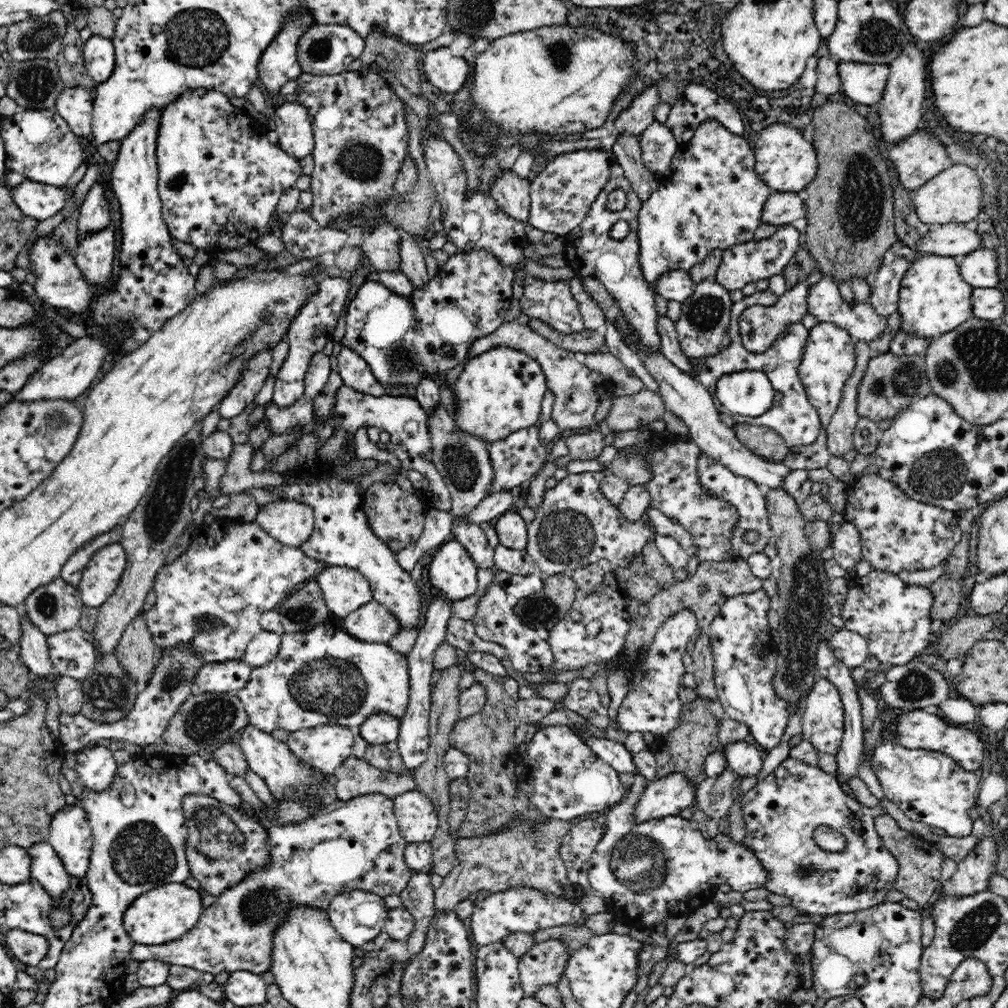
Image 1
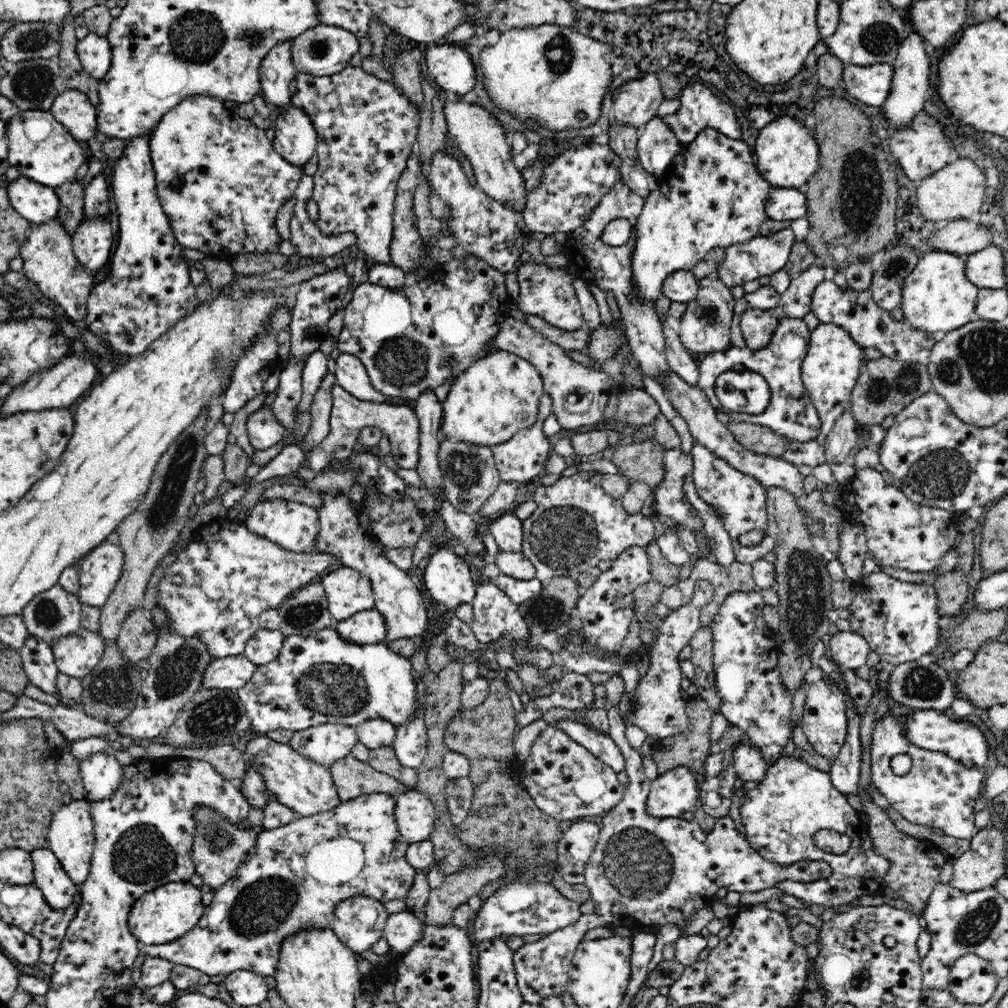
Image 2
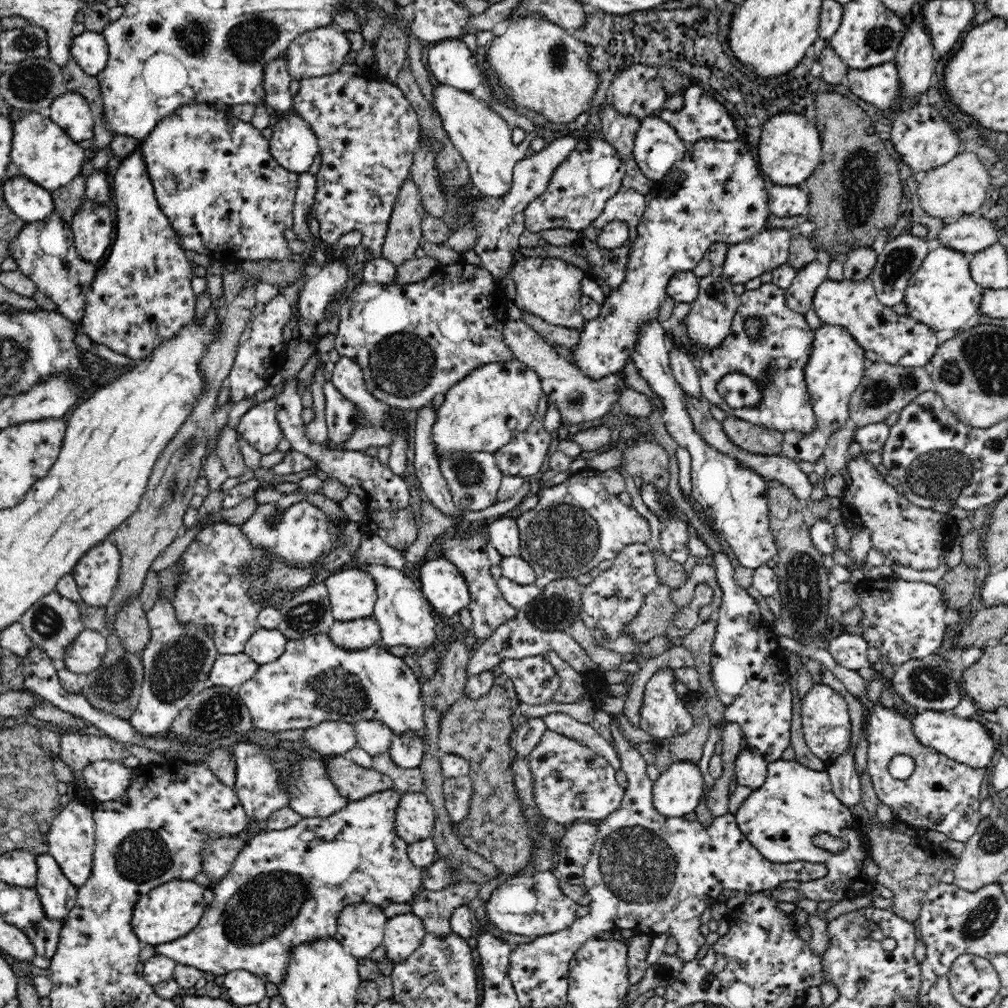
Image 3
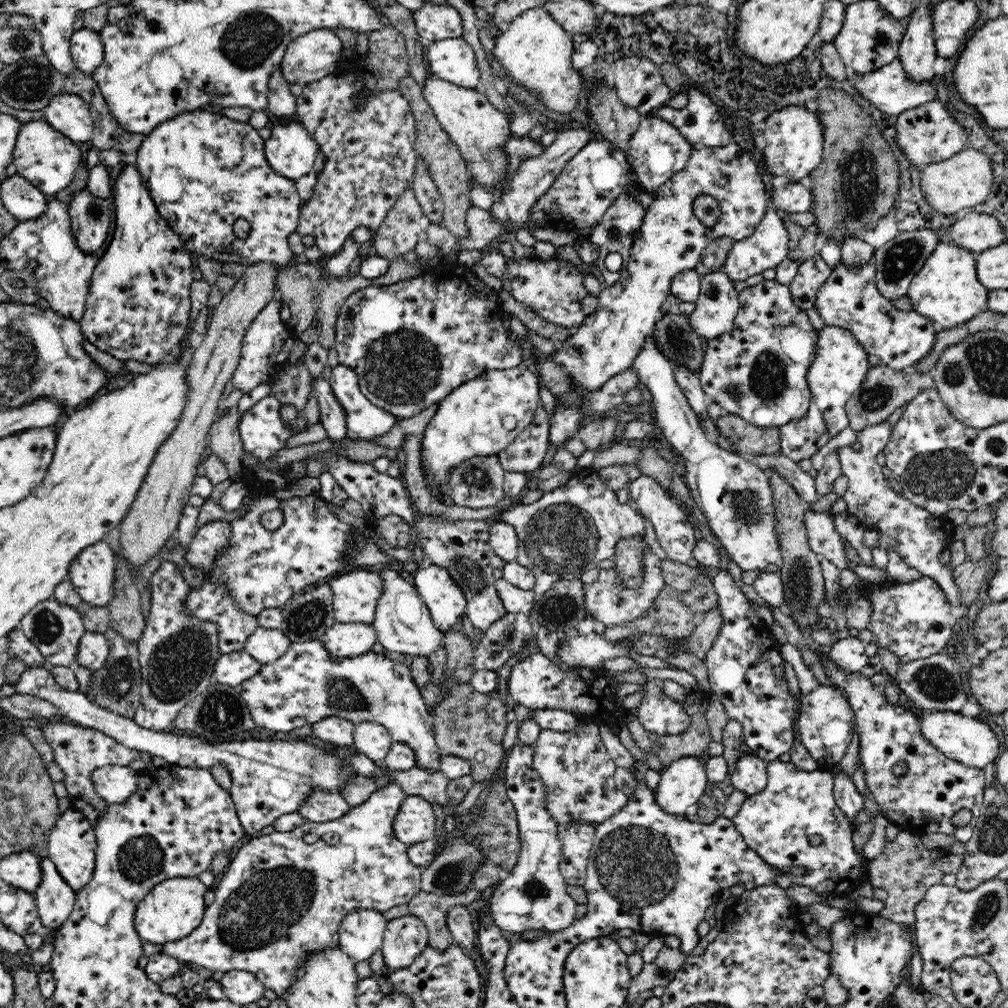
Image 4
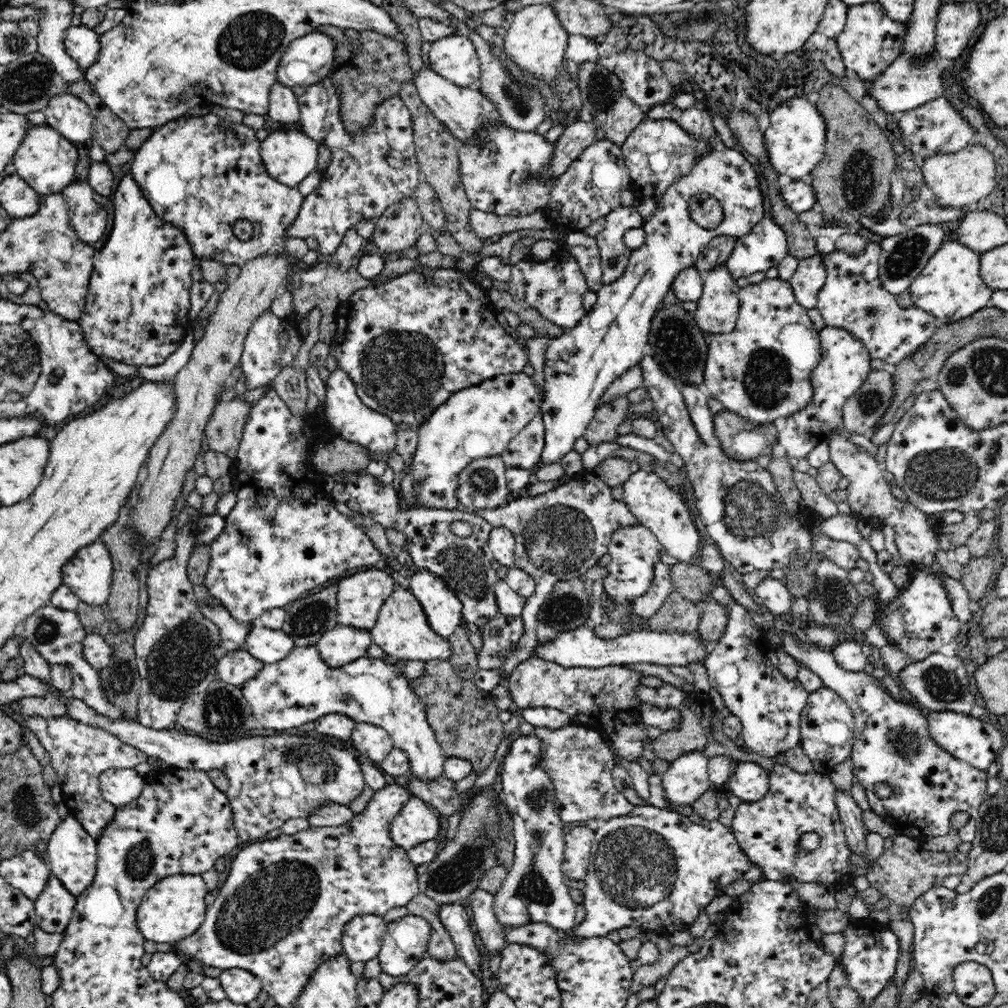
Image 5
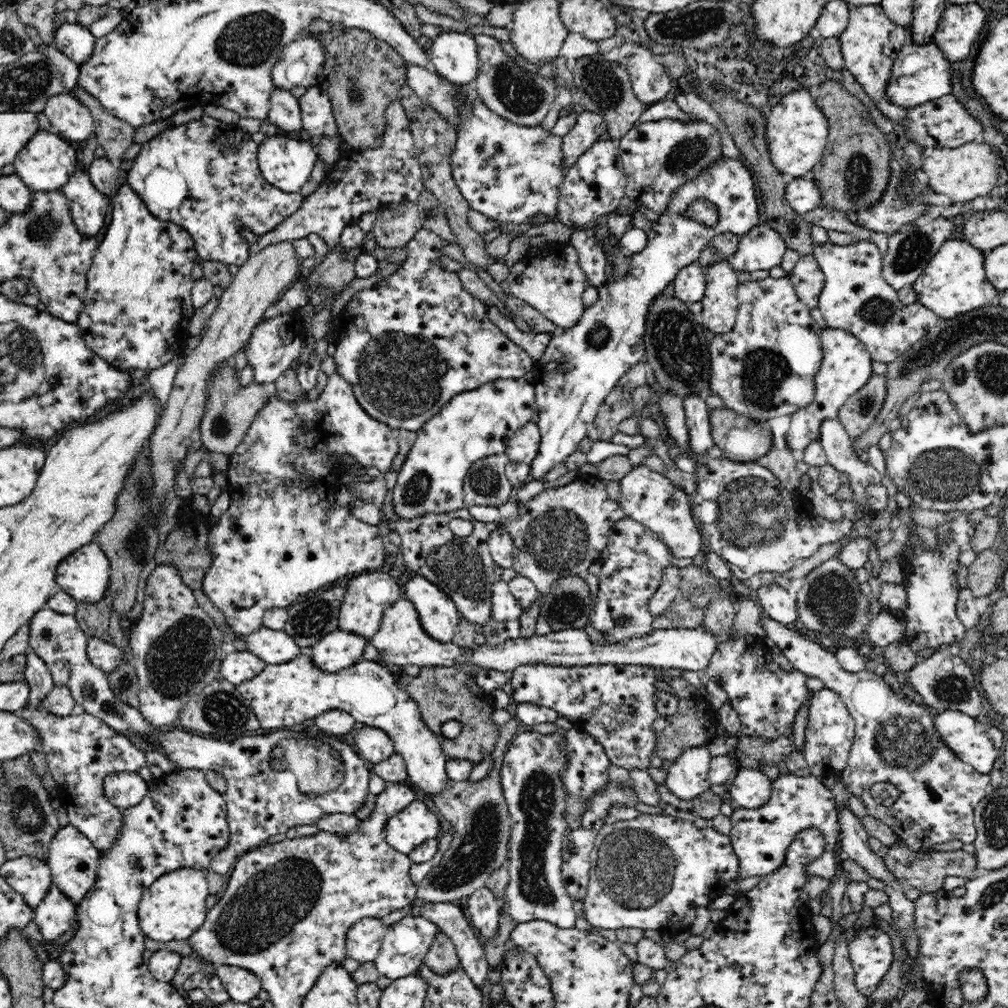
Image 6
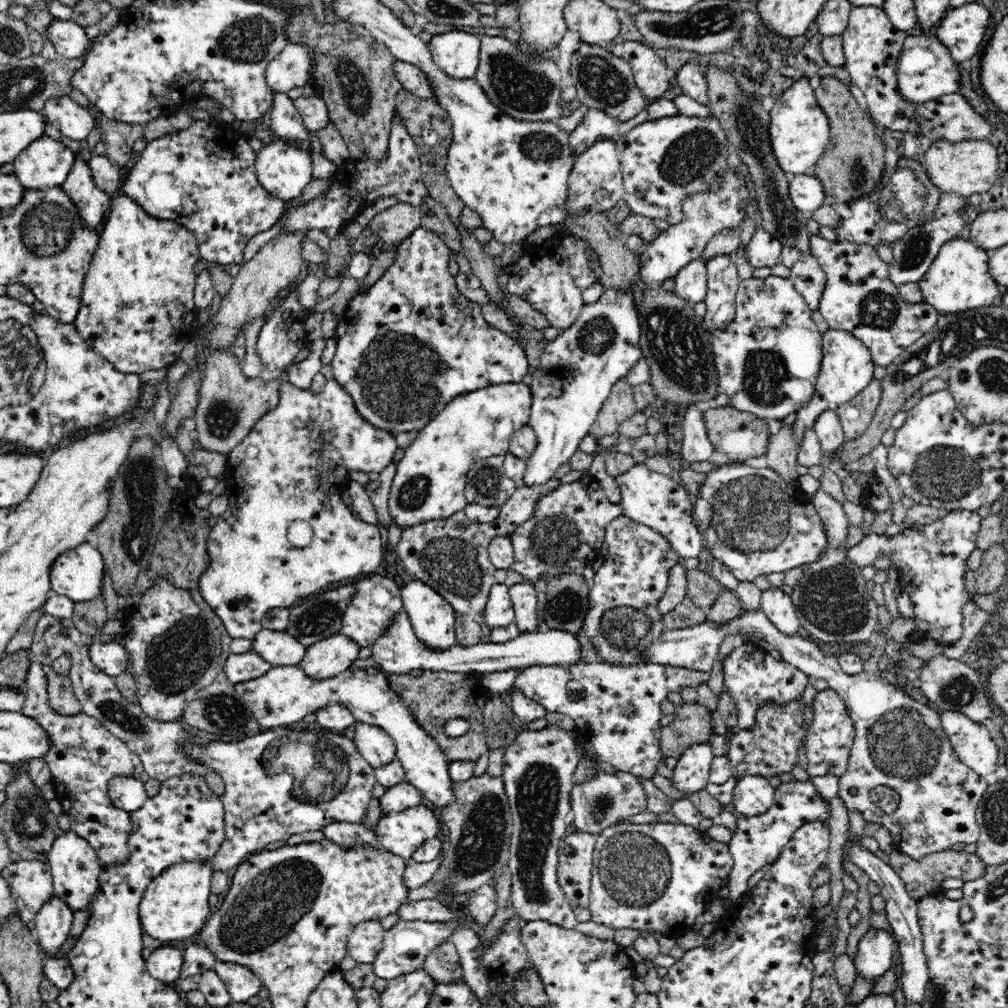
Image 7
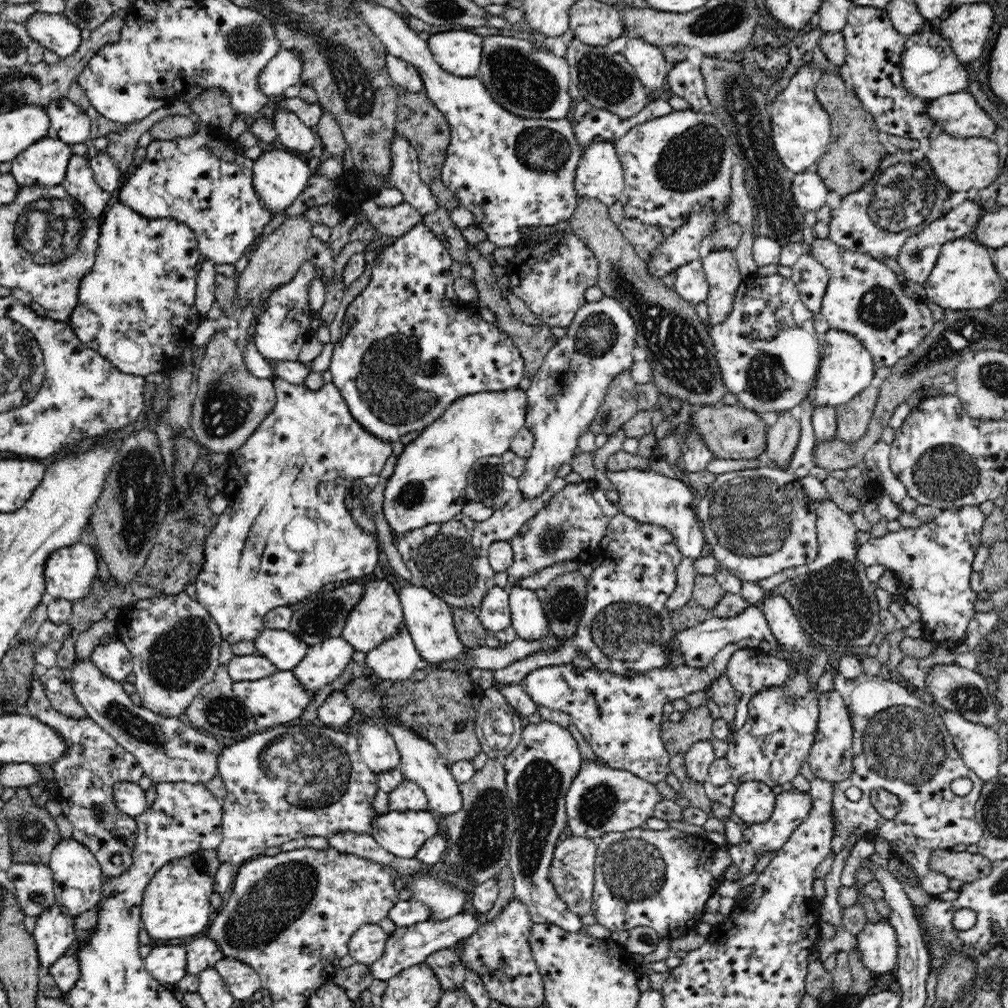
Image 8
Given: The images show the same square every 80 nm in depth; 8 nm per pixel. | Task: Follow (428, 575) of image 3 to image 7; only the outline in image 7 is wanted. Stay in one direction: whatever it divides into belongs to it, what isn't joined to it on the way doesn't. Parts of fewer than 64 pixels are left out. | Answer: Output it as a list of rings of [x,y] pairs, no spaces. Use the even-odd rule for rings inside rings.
[[[413,580],[401,588],[401,598],[403,610],[408,614],[414,634],[429,650],[446,652],[446,650],[458,646],[455,624],[459,615],[446,599],[442,599],[442,596],[430,586],[418,580]]]

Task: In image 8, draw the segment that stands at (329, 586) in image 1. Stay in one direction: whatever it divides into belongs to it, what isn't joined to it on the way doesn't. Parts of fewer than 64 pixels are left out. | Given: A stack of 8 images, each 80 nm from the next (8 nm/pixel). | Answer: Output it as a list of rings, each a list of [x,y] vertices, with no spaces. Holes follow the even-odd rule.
[[[374,580],[367,582],[366,592],[362,600],[356,604],[353,612],[350,612],[341,638],[344,638],[355,652],[368,654],[374,648],[380,647],[384,642],[392,640],[402,628],[405,627],[405,618],[401,608],[400,599],[396,590],[386,580]]]

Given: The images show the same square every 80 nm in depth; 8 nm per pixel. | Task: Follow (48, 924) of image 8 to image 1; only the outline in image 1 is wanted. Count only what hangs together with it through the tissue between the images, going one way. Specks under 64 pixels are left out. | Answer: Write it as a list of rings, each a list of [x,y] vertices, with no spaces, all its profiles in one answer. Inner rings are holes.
[[[39,842],[27,848],[32,860],[31,876],[46,889],[52,899],[61,899],[70,888],[71,876],[62,860],[48,842]]]

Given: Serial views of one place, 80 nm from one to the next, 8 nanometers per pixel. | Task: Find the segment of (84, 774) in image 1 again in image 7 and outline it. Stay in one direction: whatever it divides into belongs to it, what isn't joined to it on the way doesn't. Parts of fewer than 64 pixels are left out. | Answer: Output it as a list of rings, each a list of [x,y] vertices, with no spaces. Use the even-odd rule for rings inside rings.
[[[116,777],[108,783],[110,798],[116,808],[129,813],[142,808],[147,795],[144,783],[134,777]]]

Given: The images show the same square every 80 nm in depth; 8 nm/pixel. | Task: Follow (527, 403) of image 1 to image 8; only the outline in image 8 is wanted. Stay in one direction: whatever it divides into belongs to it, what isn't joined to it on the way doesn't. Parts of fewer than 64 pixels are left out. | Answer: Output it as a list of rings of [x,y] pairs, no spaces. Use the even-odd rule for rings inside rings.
[[[518,387],[509,391],[481,392],[455,400],[442,416],[429,424],[419,436],[408,443],[397,456],[394,472],[386,482],[382,513],[393,536],[404,536],[414,529],[429,524],[444,524],[452,520],[470,500],[467,498],[467,474],[473,464],[484,456],[500,458],[510,448],[514,434],[524,427],[526,416],[526,393]]]

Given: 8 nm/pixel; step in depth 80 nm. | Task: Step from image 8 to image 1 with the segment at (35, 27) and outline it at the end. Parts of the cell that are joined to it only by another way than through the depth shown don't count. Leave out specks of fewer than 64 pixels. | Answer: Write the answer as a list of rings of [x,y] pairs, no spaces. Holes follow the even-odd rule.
[[[92,34],[88,40],[83,42],[82,58],[88,74],[96,83],[104,82],[114,72],[116,53],[110,39],[102,38]]]

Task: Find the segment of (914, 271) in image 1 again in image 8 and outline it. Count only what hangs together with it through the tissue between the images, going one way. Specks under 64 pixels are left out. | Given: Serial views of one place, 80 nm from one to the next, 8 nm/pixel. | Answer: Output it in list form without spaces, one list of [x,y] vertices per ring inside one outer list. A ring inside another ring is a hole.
[[[973,237],[945,242],[925,285],[926,296],[942,306],[946,312],[986,309],[999,298],[1002,290],[1004,279],[996,271],[987,247]]]

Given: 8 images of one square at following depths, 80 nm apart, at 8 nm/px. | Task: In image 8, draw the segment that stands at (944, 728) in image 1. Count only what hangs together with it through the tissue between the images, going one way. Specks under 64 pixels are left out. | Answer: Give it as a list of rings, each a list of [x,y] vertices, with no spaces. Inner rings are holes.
[[[942,711],[941,716],[964,764],[966,764],[966,766],[983,781],[988,781],[995,776],[997,777],[999,775],[998,766],[1000,766],[1000,762],[1002,762],[1000,759],[1001,742],[998,733],[982,724],[969,722],[960,714],[952,711]]]

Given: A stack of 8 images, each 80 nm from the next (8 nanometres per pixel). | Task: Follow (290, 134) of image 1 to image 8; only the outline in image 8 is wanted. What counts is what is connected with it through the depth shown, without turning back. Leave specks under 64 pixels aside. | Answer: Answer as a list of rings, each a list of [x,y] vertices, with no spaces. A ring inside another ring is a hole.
[[[282,147],[262,153],[260,158],[253,162],[252,187],[262,207],[268,209],[272,217],[284,212],[296,200],[296,197],[302,194],[310,178],[315,174],[311,165],[312,163],[301,160],[299,156]]]

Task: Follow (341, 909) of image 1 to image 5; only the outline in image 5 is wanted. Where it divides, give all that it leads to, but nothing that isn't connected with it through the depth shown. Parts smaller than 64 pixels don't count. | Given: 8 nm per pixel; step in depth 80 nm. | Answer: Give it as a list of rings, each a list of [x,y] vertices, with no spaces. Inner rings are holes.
[[[365,914],[355,916],[344,927],[343,952],[352,962],[368,962],[377,958],[387,924],[381,916]]]

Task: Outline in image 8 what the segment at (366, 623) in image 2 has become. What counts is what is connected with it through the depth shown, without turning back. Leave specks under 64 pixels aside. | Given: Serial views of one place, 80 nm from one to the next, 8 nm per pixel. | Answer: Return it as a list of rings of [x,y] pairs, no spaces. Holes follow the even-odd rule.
[[[330,638],[309,648],[304,659],[292,670],[302,689],[312,696],[328,686],[352,661],[354,648],[344,638]]]

